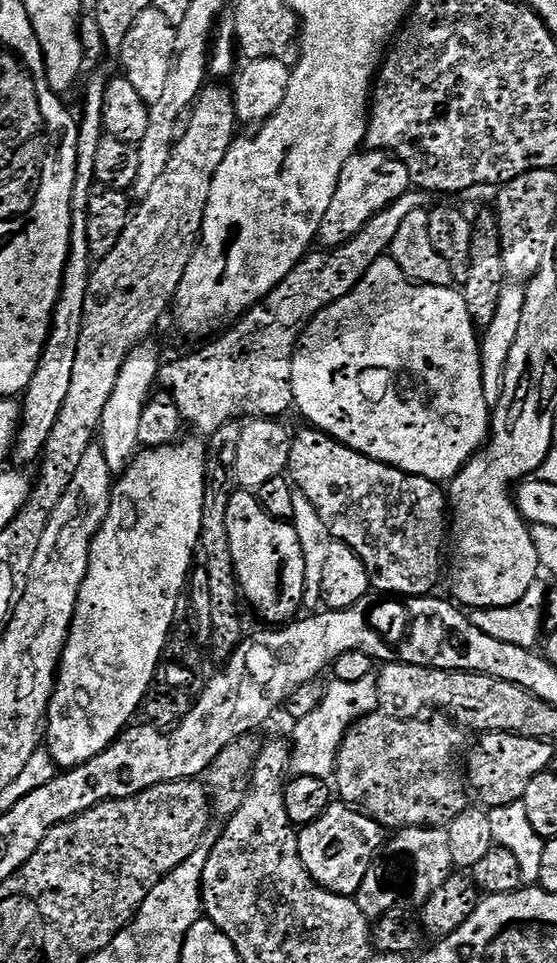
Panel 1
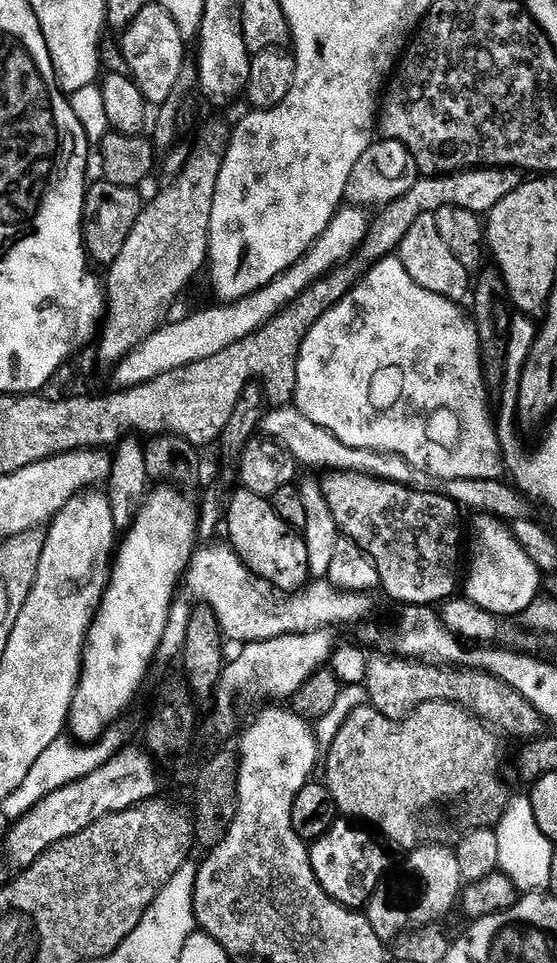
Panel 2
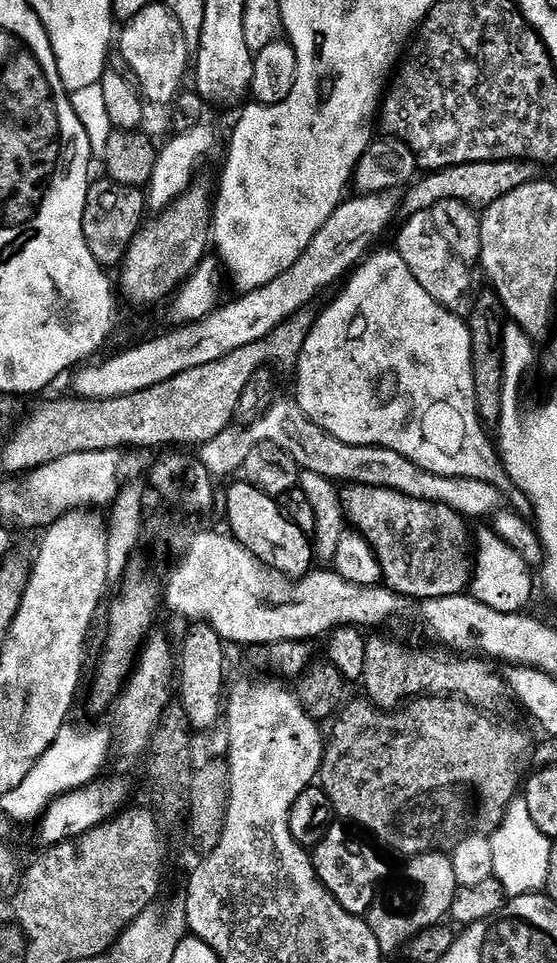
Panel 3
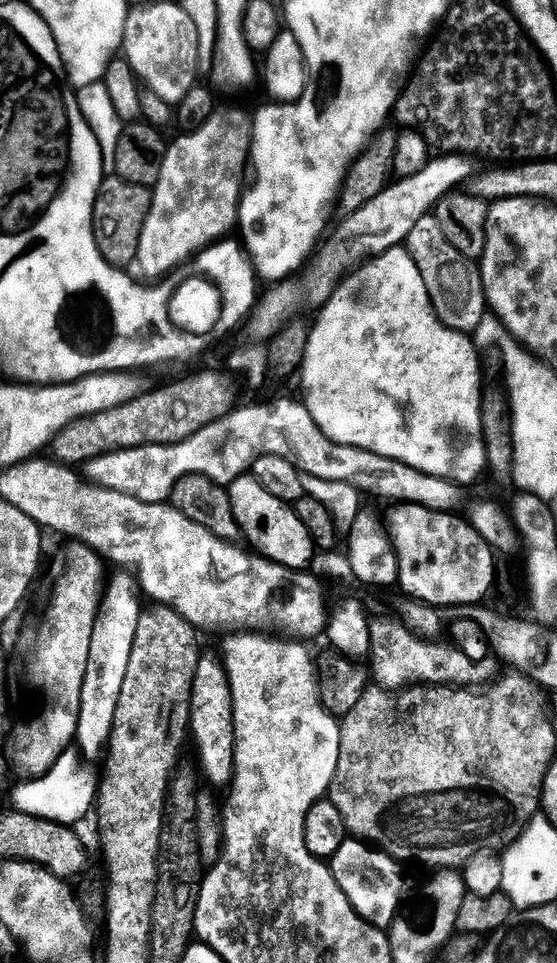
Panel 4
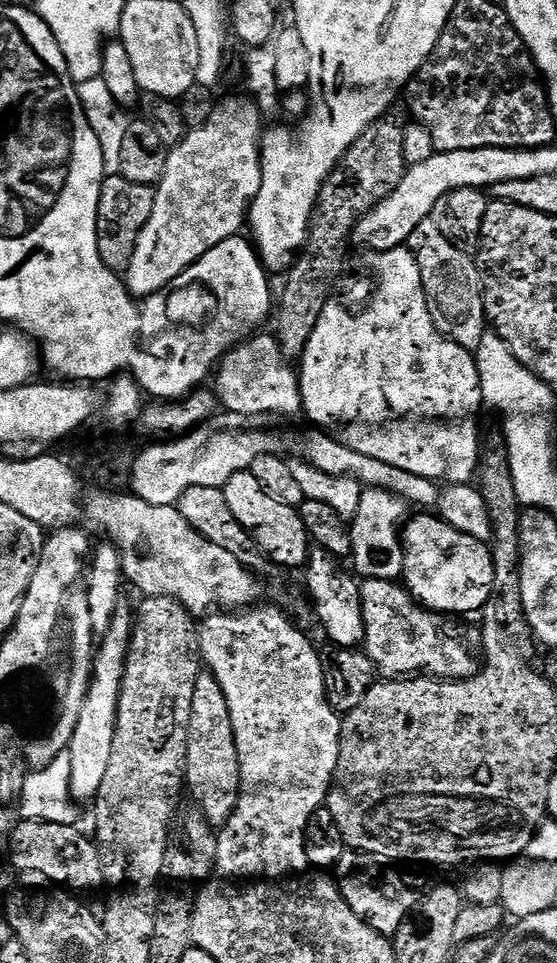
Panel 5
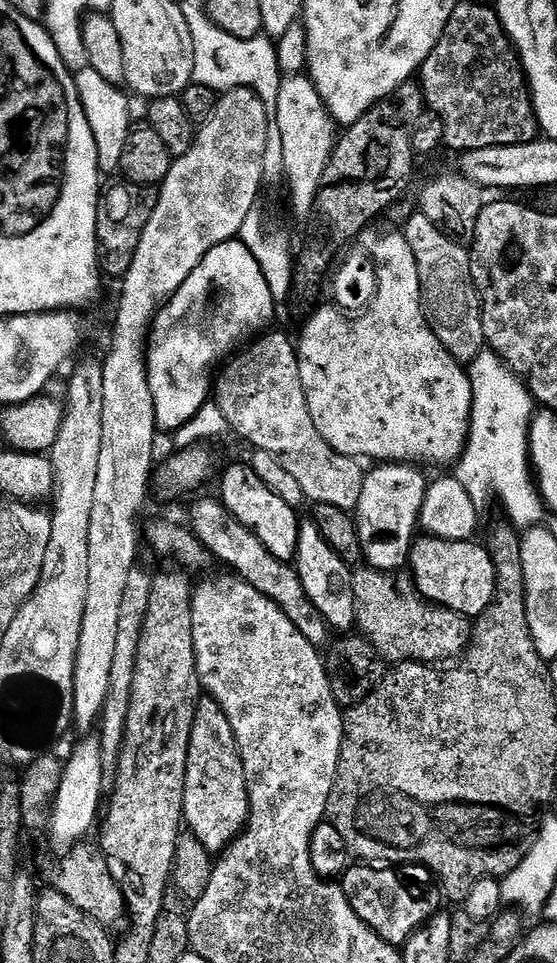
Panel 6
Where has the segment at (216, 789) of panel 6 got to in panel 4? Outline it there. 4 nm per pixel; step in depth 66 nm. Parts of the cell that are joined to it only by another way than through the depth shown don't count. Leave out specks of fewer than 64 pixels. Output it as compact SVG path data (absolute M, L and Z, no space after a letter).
M208 654L201 655L198 670L194 674L192 687L192 719L190 736L196 739L196 752L200 755L198 768L203 779L212 784L231 785L236 771L236 731L234 730L234 710L232 691L228 682L228 671L223 663Z

